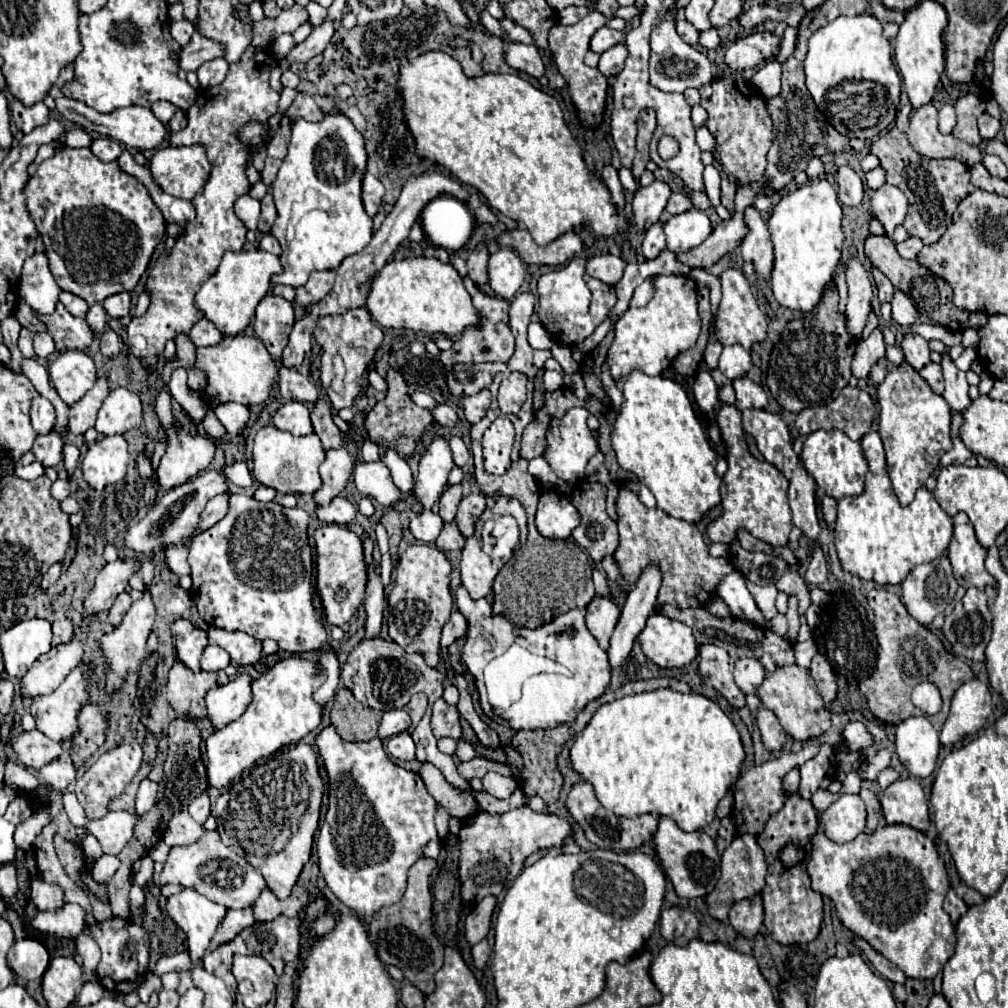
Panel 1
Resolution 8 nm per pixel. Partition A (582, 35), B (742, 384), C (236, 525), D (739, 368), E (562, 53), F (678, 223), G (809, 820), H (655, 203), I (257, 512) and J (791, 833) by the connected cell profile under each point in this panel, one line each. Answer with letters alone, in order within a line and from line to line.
A E
B
C I
D
F
G J
H

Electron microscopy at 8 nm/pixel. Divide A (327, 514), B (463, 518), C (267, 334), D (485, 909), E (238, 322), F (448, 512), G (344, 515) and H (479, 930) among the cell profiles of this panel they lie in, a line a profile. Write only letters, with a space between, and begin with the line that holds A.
A G
B
C
D H
E
F

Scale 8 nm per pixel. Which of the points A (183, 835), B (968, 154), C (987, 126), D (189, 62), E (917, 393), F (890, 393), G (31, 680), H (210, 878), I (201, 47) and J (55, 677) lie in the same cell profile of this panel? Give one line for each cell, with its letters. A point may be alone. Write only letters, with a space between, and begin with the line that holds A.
A
B
C
D I
E F
G J
H

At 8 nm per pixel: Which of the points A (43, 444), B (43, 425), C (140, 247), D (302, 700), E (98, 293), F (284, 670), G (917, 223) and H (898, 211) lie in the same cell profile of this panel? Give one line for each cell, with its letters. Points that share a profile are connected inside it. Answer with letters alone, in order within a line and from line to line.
A
B
C E
D F
G
H

